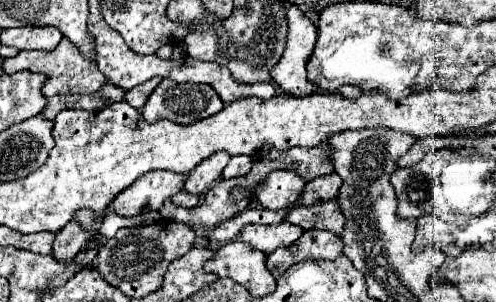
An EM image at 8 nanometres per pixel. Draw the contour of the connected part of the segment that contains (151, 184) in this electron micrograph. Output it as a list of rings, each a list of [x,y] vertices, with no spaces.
[[[149,171],[141,175],[129,189],[115,197],[107,211],[115,211],[125,217],[157,211],[165,199],[179,193],[185,185],[187,175],[171,171]]]

